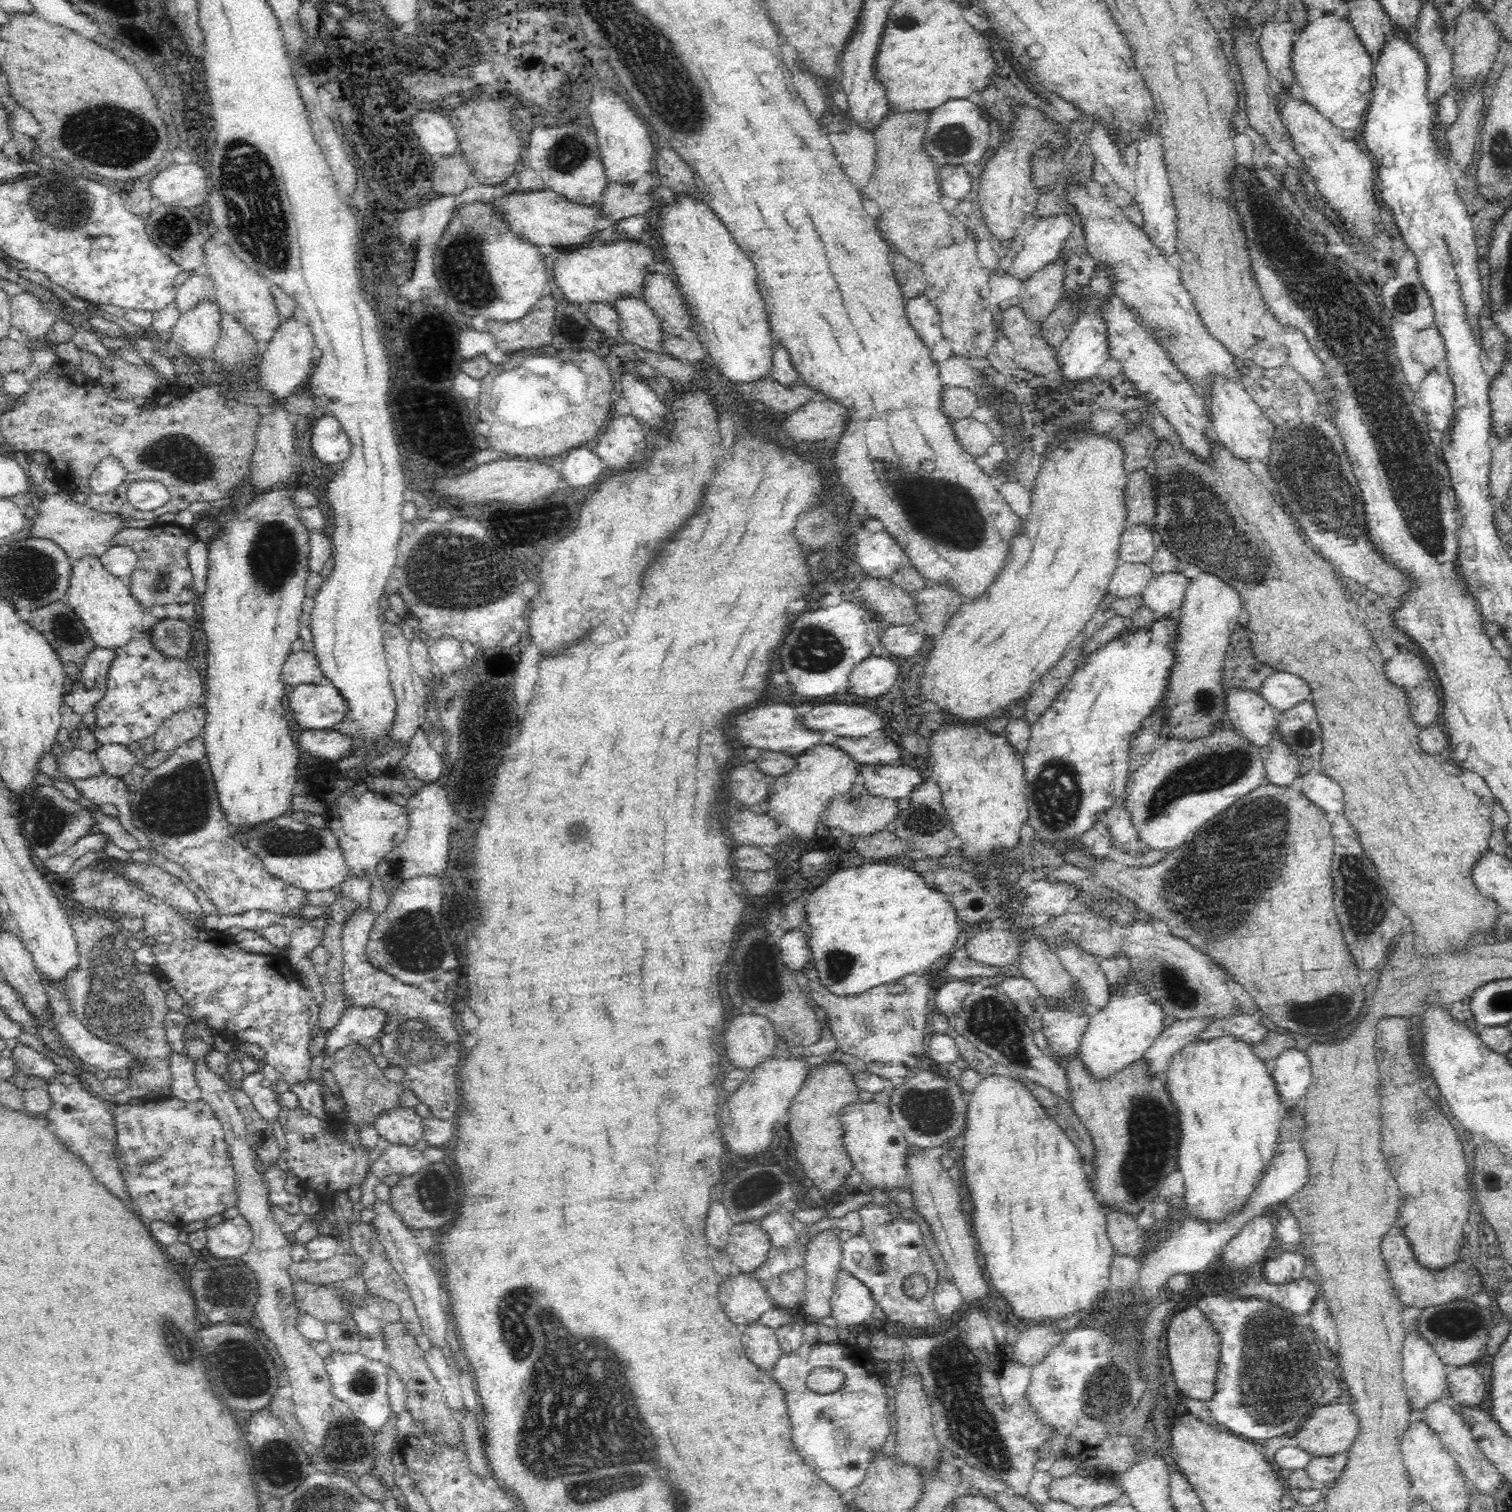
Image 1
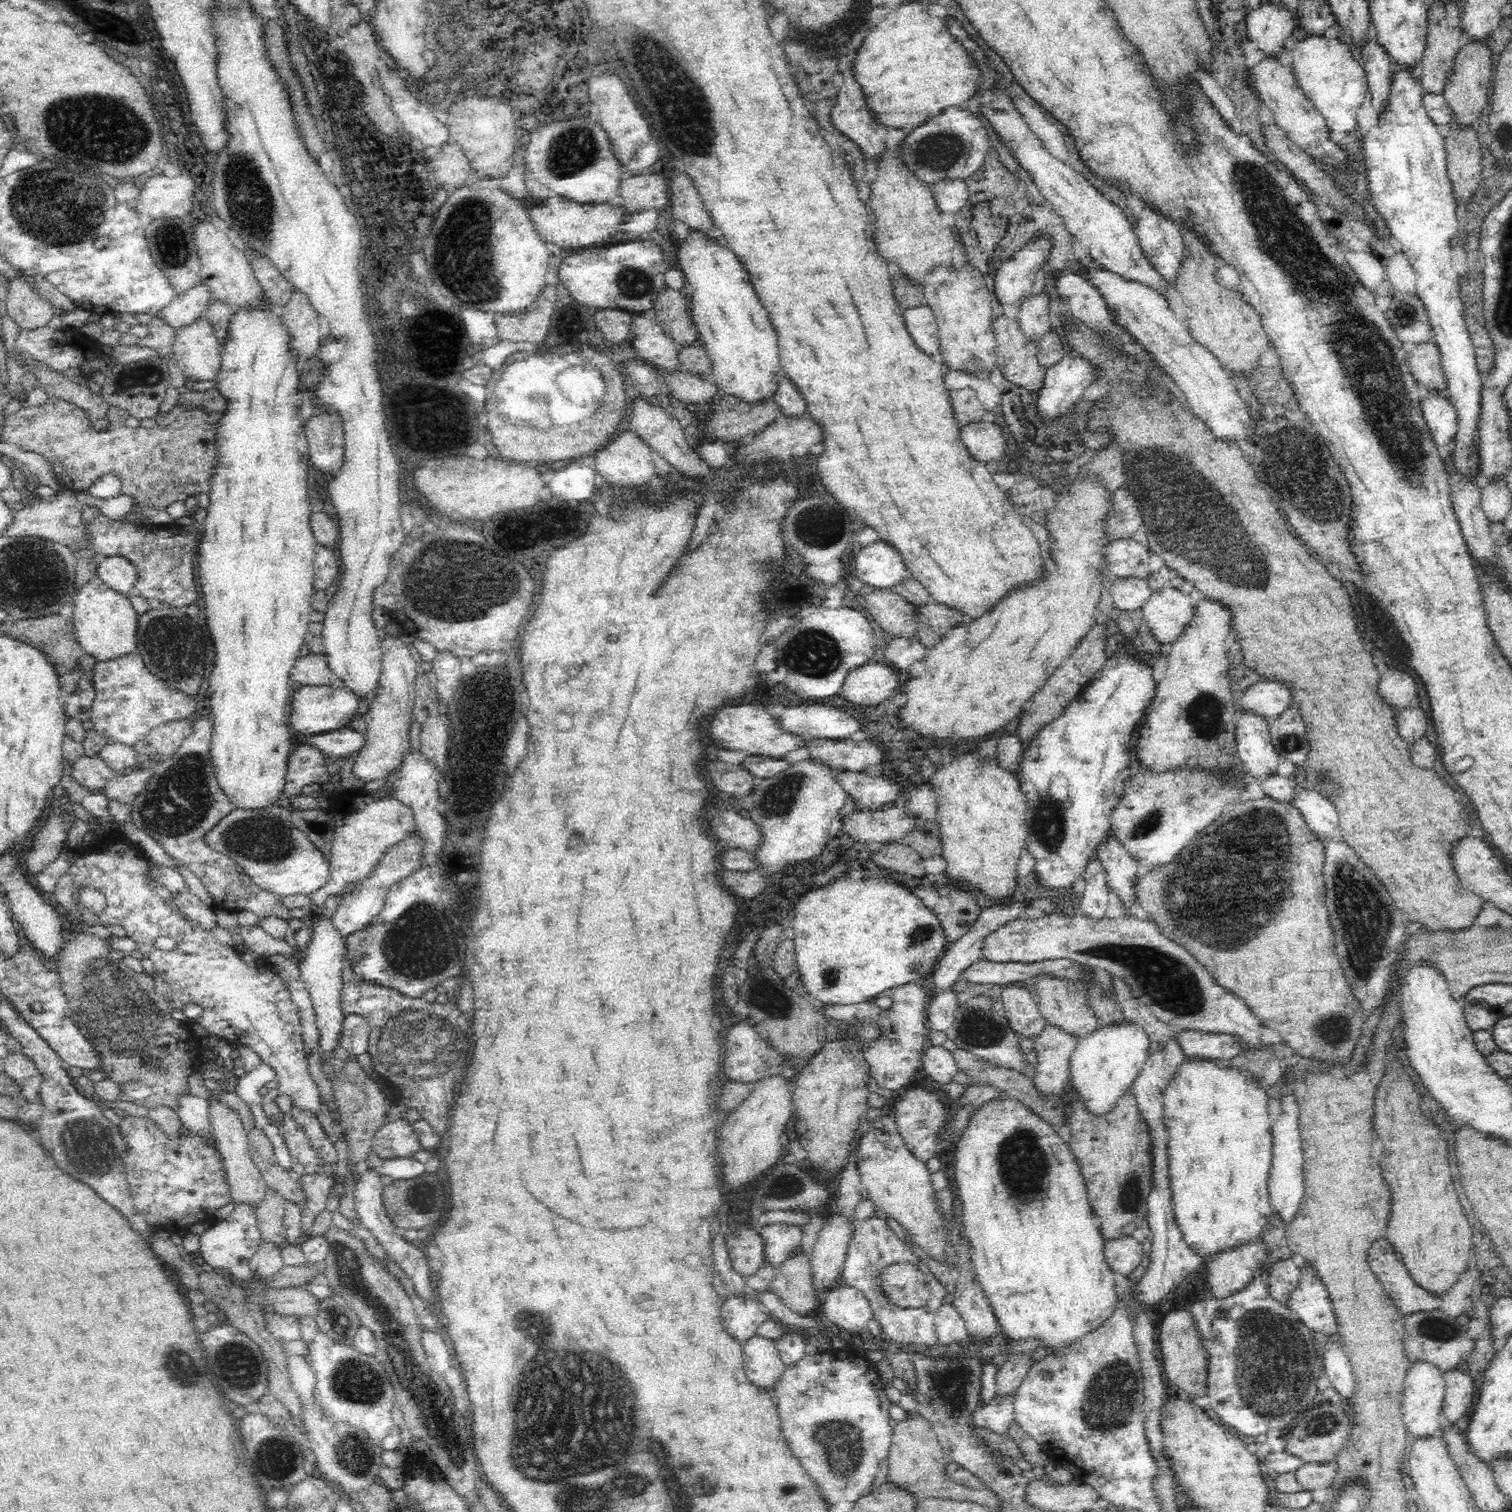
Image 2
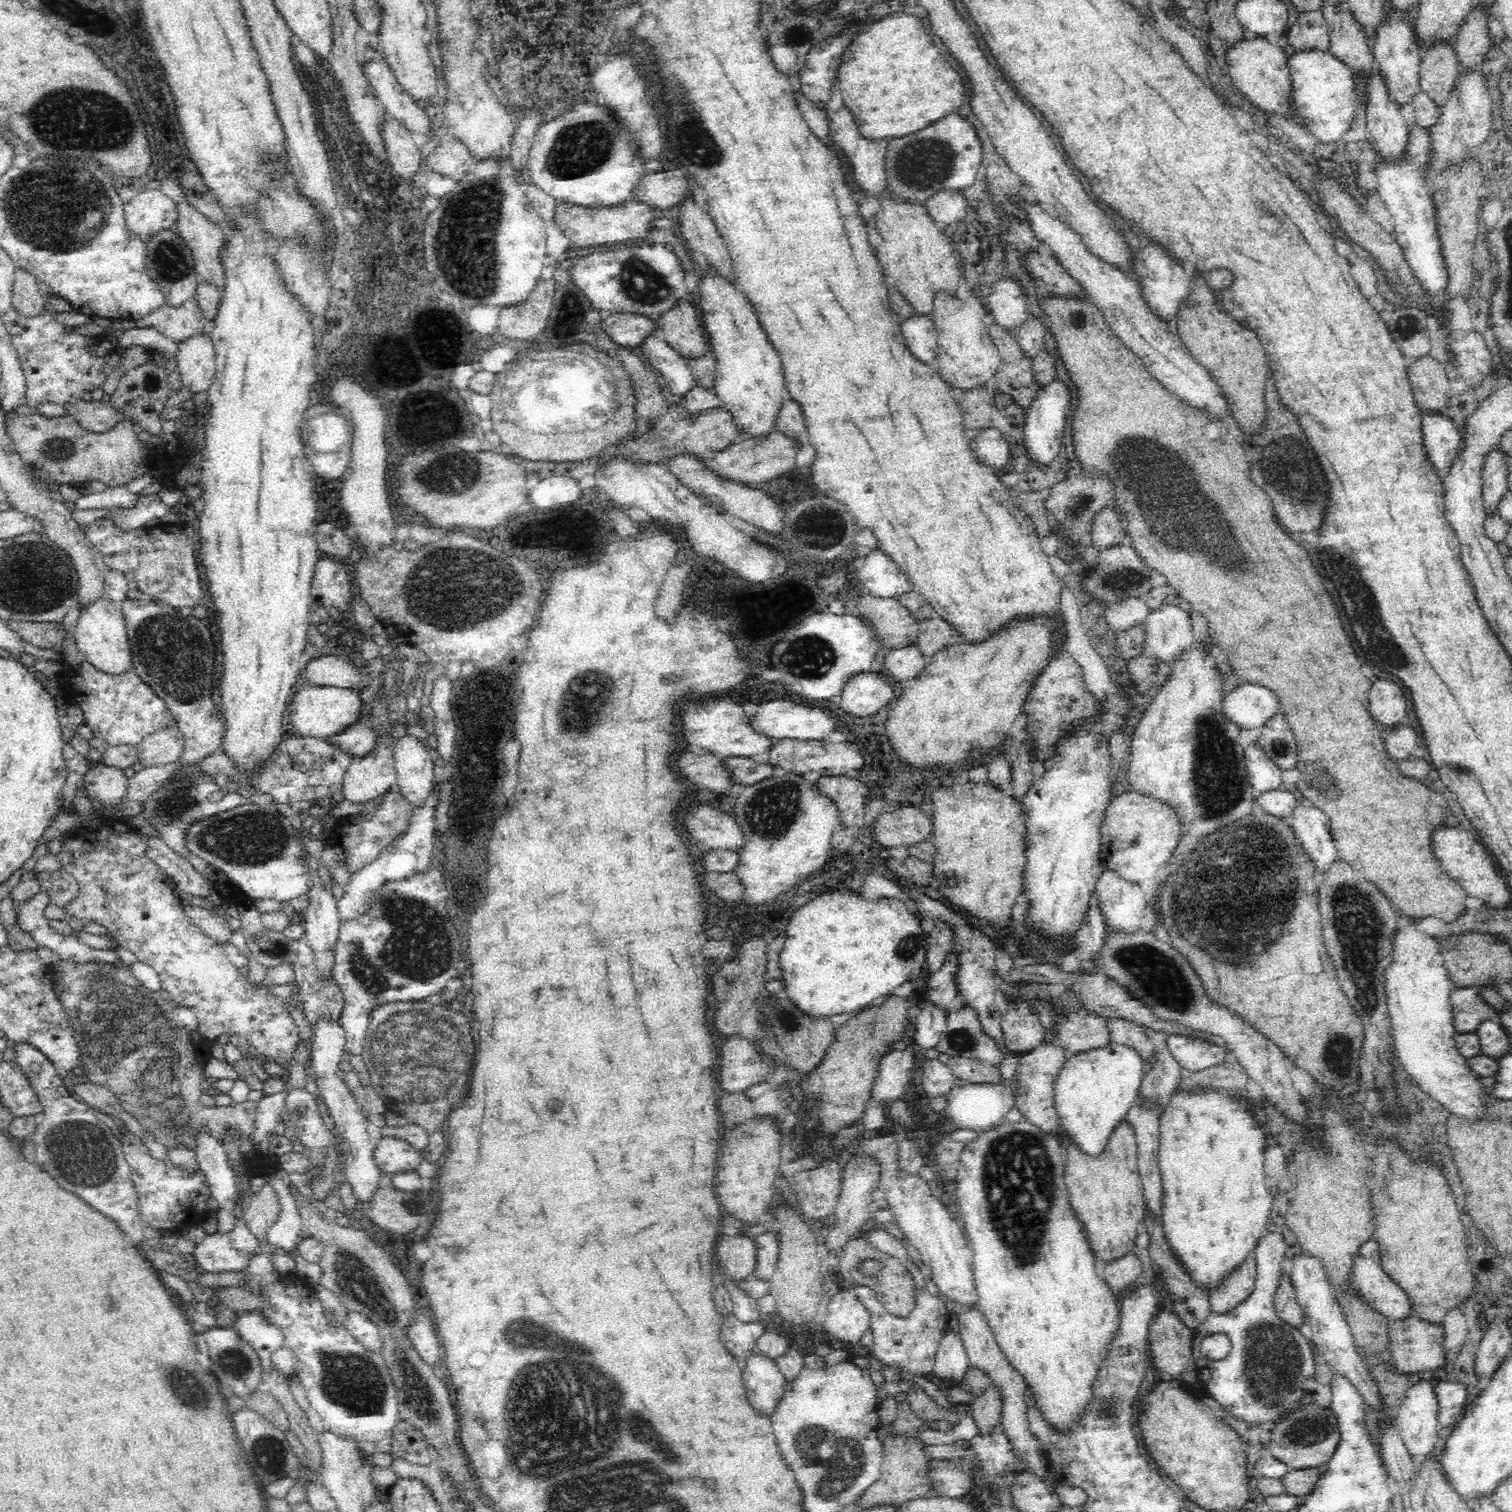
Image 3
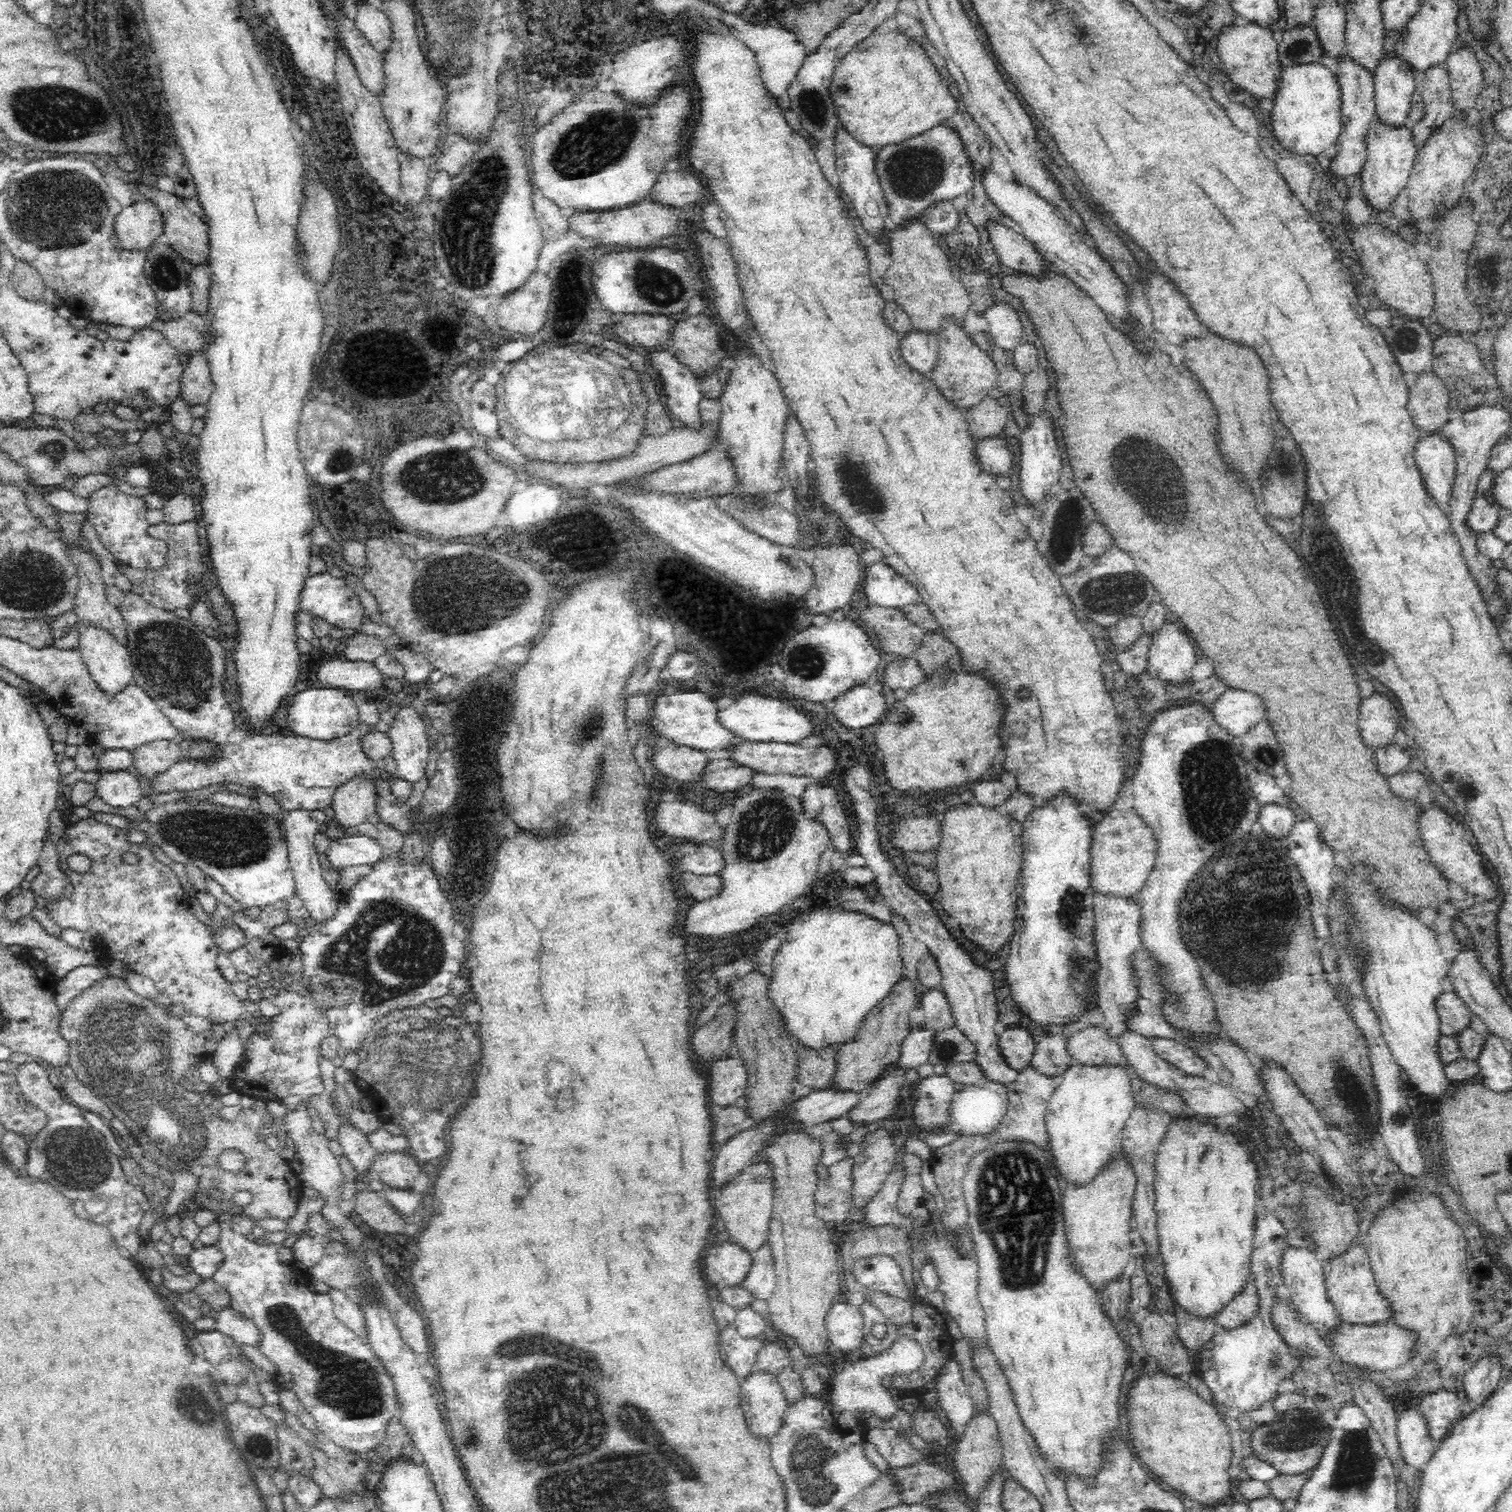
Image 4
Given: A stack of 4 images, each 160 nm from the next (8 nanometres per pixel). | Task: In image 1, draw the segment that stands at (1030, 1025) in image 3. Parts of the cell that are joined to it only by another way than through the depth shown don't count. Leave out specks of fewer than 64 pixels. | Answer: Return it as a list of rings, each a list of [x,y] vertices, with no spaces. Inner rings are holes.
[[[1008,976],[999,983],[997,989],[1001,993],[1006,993],[1017,1010],[1026,1018],[1036,1012],[1035,1001],[1039,990],[1031,980],[1024,977]]]

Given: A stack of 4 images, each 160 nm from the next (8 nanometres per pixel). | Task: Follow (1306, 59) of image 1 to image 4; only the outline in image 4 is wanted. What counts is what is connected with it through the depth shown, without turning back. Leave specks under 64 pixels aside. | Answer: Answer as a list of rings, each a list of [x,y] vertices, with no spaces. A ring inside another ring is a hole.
[[[1318,61],[1285,66],[1273,105],[1271,114],[1268,114],[1268,126],[1280,145],[1290,150],[1292,156],[1309,154],[1316,157],[1340,138],[1343,125],[1342,88],[1338,76]]]

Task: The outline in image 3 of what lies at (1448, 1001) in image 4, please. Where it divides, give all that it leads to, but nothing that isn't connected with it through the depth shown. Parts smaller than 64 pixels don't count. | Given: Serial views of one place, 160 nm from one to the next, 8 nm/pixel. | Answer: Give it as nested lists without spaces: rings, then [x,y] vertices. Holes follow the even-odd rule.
[[[1480,987],[1455,988],[1452,990],[1451,1002],[1455,1013],[1455,1026],[1459,1033],[1475,1032],[1484,1022],[1501,1016],[1501,1012],[1491,1008],[1491,1004],[1480,996]]]

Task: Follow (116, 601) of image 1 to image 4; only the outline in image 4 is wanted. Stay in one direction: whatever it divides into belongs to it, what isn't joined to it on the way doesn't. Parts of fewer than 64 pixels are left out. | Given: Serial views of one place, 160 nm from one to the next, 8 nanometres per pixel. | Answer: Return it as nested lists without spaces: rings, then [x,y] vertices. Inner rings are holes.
[[[83,624],[79,633],[78,651],[82,656],[82,662],[102,690],[115,693],[133,682],[134,664],[130,662],[129,648],[124,643],[120,643],[110,629],[100,625]]]

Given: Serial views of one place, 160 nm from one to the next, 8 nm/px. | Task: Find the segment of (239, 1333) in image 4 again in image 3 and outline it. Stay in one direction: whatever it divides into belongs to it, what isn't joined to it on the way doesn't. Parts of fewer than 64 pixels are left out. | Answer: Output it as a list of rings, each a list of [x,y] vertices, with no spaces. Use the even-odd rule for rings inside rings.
[[[238,1311],[240,1315],[240,1320],[232,1326],[234,1331],[242,1335],[242,1339],[246,1340],[248,1344],[252,1345],[252,1348],[258,1353],[258,1357],[262,1362],[263,1380],[261,1381],[264,1385],[264,1374],[270,1372],[271,1360],[270,1356],[278,1349],[284,1346],[284,1340],[286,1340],[286,1335],[284,1335],[284,1329],[282,1326],[270,1323],[270,1317],[268,1315],[262,1314],[259,1311]]]

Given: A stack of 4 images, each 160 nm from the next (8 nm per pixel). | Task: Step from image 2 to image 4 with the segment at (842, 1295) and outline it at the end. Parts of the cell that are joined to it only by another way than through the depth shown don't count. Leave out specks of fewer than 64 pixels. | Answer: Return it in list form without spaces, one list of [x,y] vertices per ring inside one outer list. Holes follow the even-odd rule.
[[[835,1302],[825,1316],[827,1340],[836,1353],[858,1350],[864,1341],[864,1321],[860,1307]]]

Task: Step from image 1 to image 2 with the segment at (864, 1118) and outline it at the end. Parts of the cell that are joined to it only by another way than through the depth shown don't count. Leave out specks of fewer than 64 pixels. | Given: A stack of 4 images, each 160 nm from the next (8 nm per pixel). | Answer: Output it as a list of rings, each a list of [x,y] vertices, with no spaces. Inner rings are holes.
[[[887,1108],[874,1120],[862,1123],[855,1140],[855,1167],[863,1188],[868,1190],[875,1206],[906,1228],[911,1239],[923,1248],[926,1254],[934,1260],[947,1262],[945,1234],[941,1218],[936,1211],[937,1206],[933,1197],[935,1190],[930,1181],[930,1172],[926,1163],[916,1159],[905,1145],[892,1112]]]

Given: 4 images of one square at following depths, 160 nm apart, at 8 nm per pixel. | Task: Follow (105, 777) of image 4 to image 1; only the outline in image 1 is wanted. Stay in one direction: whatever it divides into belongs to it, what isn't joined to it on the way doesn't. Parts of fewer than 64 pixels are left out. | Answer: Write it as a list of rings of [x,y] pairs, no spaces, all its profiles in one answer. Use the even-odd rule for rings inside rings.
[[[79,748],[65,749],[62,754],[55,756],[55,763],[58,770],[72,781],[102,773],[100,761],[95,753]]]

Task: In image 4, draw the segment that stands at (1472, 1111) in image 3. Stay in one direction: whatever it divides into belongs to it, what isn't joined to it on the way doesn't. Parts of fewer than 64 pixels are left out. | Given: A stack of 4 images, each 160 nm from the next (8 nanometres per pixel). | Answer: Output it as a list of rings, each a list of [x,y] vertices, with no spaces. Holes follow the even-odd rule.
[[[1352,868],[1350,874],[1345,874],[1339,882],[1333,884],[1344,883],[1344,887],[1350,893],[1347,899],[1348,909],[1356,915],[1356,918],[1352,920],[1351,927],[1348,928],[1350,929],[1350,943],[1354,946],[1367,948],[1367,952],[1370,953],[1370,963],[1368,964],[1370,968],[1364,976],[1364,989],[1366,989],[1380,1018],[1385,1040],[1390,1045],[1390,1049],[1392,1049],[1392,1053],[1394,1053],[1394,1057],[1400,1064],[1403,1075],[1407,1083],[1413,1088],[1414,1093],[1422,1100],[1444,1099],[1452,1094],[1454,1084],[1457,1083],[1457,1081],[1450,1081],[1447,1078],[1447,1064],[1440,1059],[1439,1047],[1440,1036],[1443,1035],[1436,1004],[1438,996],[1451,988],[1448,963],[1441,954],[1436,933],[1425,926],[1415,913],[1402,910],[1395,903],[1384,904],[1384,896],[1369,882],[1367,874],[1368,870]]]

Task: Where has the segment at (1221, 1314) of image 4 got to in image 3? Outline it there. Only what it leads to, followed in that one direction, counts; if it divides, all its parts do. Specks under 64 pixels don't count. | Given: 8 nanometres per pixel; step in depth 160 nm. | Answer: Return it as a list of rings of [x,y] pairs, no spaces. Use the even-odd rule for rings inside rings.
[[[1252,1251],[1239,1264],[1232,1269],[1224,1280],[1220,1280],[1216,1287],[1207,1290],[1210,1308],[1214,1312],[1226,1312],[1234,1308],[1240,1301],[1252,1292],[1257,1277],[1257,1264],[1254,1251]]]

